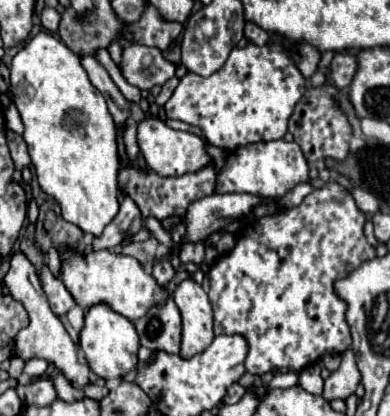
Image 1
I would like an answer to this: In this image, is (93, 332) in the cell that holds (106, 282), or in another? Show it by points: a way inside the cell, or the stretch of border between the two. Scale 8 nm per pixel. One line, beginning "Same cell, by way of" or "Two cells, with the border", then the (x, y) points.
Two cells, with the border (85, 311), (90, 310), (96, 304), (107, 304), (114, 312), (125, 316), (134, 323)

